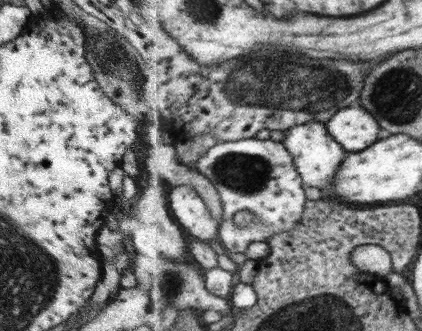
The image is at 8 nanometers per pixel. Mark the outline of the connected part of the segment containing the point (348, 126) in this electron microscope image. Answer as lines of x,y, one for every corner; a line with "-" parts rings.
343,108
326,125
333,138
351,153
365,150
385,135
379,121
365,108

